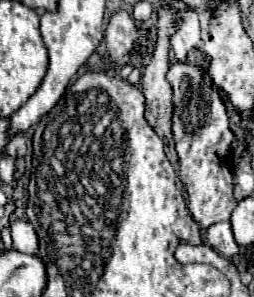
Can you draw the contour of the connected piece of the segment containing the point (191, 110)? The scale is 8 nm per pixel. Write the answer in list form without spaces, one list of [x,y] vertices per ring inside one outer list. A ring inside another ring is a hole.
[[[171,62],[167,80],[173,88],[173,140],[179,156],[179,180],[187,192],[187,208],[201,228],[229,220],[237,206],[233,198],[233,174],[227,164],[235,134],[229,128],[227,104],[221,92],[207,80],[201,64]]]

